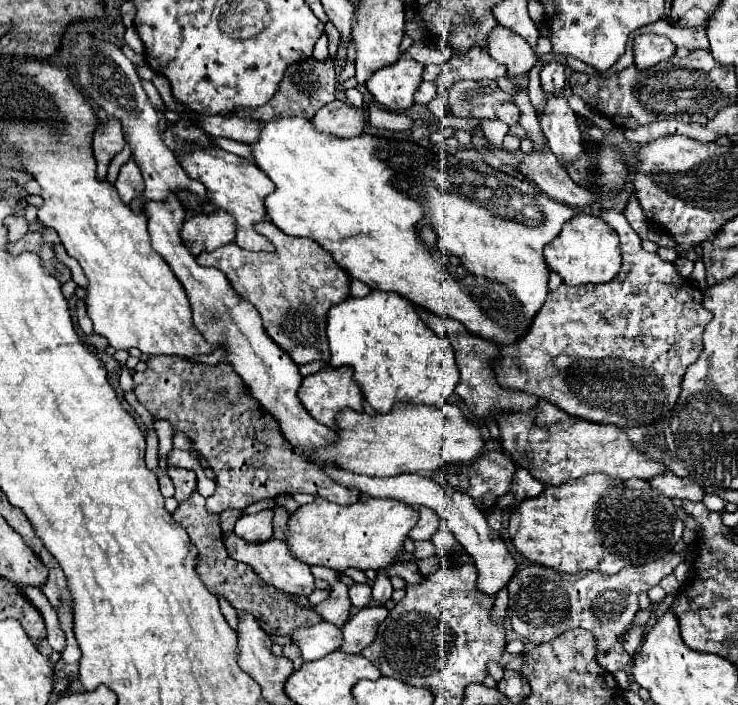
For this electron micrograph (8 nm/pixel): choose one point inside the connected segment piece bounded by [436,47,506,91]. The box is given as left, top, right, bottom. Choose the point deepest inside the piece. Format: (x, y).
(475, 64)

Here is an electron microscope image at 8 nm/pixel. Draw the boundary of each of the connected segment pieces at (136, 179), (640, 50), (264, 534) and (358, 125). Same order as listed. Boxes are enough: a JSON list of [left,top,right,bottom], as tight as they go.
[[116,161,144,203],[634,35,676,69],[234,509,274,543],[314,99,364,135]]

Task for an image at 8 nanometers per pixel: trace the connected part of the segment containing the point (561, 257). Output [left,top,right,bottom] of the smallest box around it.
[544,213,622,285]

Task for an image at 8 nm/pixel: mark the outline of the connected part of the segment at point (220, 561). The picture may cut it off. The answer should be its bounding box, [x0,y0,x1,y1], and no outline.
[172,491,320,635]

